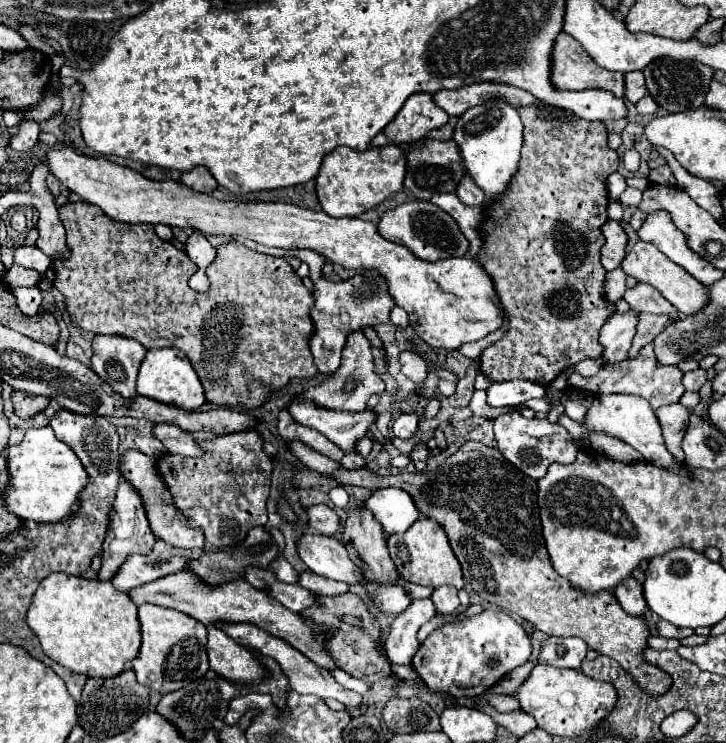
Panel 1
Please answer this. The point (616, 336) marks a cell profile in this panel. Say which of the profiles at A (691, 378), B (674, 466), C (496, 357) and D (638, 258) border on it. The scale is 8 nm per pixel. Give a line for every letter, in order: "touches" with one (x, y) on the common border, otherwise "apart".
A: apart
B: apart
C: touches (599, 332)
D: apart

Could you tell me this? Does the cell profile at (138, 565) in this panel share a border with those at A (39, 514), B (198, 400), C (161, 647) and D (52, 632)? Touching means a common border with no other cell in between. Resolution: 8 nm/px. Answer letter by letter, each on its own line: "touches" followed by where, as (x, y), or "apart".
A: apart
B: apart
C: apart
D: touches (116, 588)

